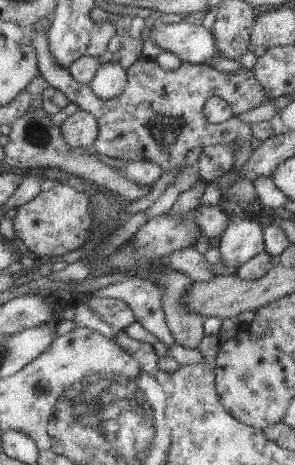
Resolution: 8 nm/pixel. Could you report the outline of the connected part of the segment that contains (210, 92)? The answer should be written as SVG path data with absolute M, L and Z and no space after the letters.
M44 18L40 22L34 22L34 25L28 28L29 35L39 56L41 76L54 88L62 90L72 103L77 104L81 109L91 112L96 116L99 121L100 134L99 138L96 139L95 148L100 154L132 162L154 162L154 164L160 164L160 168L164 172L174 168L180 168L179 172L182 172L186 168L184 154L188 150L196 148L196 146L200 146L200 148L216 145L230 146L232 152L234 152L235 148L241 147L241 143L237 141L236 132L234 132L236 124L234 126L228 124L228 122L224 122L224 124L210 124L204 120L203 104L208 99L216 97L224 100L231 108L231 113L234 117L260 106L263 101L270 100L264 94L264 90L260 88L260 84L254 78L252 71L246 70L243 67L235 72L222 72L206 64L180 62L178 70L167 71L156 60L148 60L148 58L144 57L131 66L127 89L120 96L112 100L102 100L100 96L94 94L94 90L89 85L83 85L81 82L78 82L70 74L69 69L62 68L56 62L56 58L52 56L52 50L50 50L50 28L52 28L52 21L50 18Z

